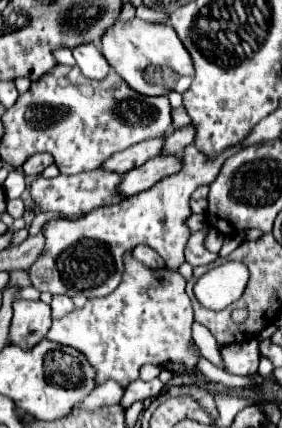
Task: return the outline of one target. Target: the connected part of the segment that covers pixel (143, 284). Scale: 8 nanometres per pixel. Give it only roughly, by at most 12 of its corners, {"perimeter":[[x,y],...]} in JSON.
{"perimeter":[[124,255],[106,297],[54,319],[96,379],[146,363],[196,367],[194,314],[176,269]]}

